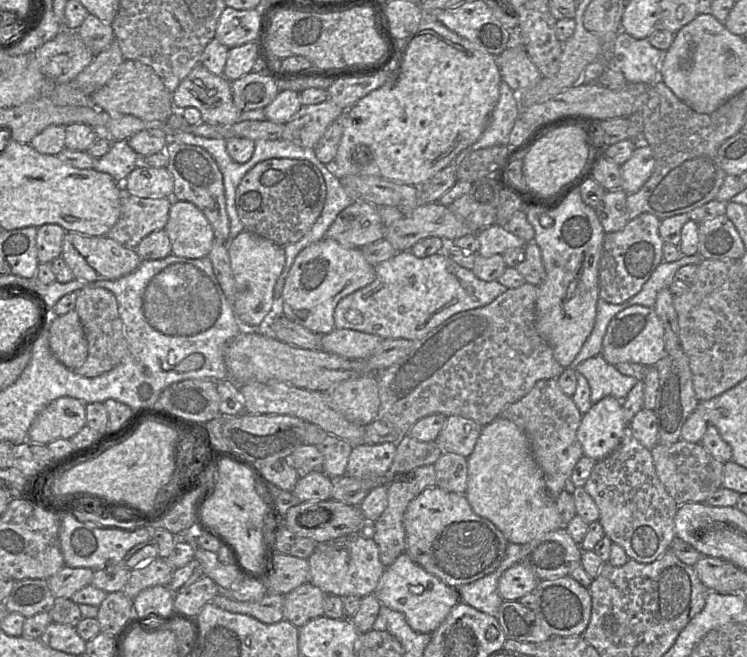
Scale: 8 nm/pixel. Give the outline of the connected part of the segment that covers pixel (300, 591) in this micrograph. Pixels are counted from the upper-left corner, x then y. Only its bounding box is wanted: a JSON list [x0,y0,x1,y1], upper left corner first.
[283,582,326,628]

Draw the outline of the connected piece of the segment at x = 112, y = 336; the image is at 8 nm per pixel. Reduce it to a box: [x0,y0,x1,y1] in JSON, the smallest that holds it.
[74,287,128,378]

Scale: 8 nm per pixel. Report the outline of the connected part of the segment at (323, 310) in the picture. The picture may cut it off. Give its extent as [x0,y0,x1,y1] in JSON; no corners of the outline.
[273,237,375,335]

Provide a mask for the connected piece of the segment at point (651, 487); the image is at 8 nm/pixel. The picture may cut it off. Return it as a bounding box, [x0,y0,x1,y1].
[584,425,679,564]

